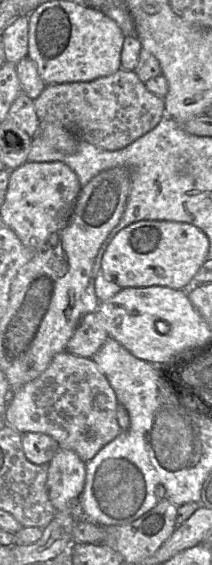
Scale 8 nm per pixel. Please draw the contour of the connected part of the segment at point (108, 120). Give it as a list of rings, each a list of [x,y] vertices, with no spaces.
[[[119,69],[110,76],[89,82],[73,82],[46,85],[41,95],[34,100],[37,117],[41,122],[61,126],[71,131],[80,140],[108,151],[121,150],[142,137],[162,120],[165,114],[164,98],[147,90],[134,71]]]

